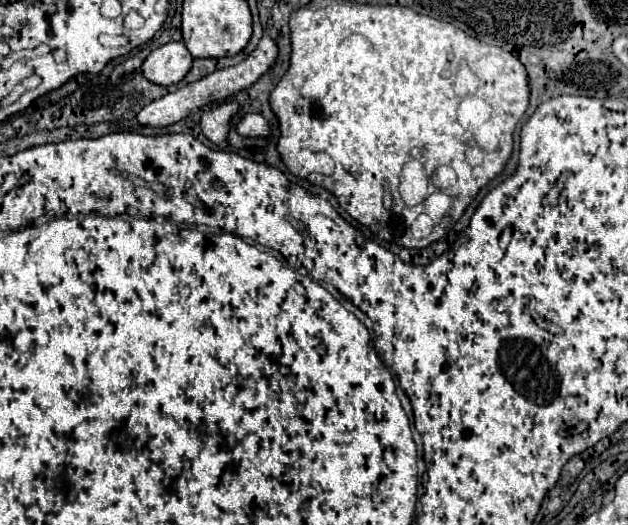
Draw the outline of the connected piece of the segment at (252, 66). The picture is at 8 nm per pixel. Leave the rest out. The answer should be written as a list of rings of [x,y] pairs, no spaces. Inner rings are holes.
[[[264,35],[264,37],[260,39],[258,47],[256,47],[244,61],[240,61],[238,65],[226,67],[226,69],[218,69],[218,71],[214,71],[214,73],[202,77],[200,81],[188,83],[188,85],[180,87],[178,91],[168,93],[168,95],[160,97],[160,99],[156,99],[156,101],[152,101],[152,103],[148,103],[148,105],[136,115],[136,119],[138,119],[140,125],[148,125],[148,127],[168,127],[168,125],[172,125],[172,123],[176,123],[176,121],[182,121],[182,119],[186,119],[192,111],[202,109],[202,107],[212,105],[212,103],[218,103],[218,101],[226,101],[230,95],[234,95],[234,93],[238,93],[238,91],[248,89],[250,85],[254,85],[254,83],[274,65],[276,57],[278,57],[278,47],[276,47],[276,43],[274,43],[268,35]]]

